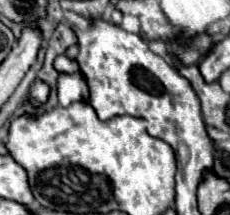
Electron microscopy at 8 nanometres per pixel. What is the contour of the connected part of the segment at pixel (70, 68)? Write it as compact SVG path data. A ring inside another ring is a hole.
M65 55L57 56L53 65L59 73L73 73L79 71L77 61L70 59Z

